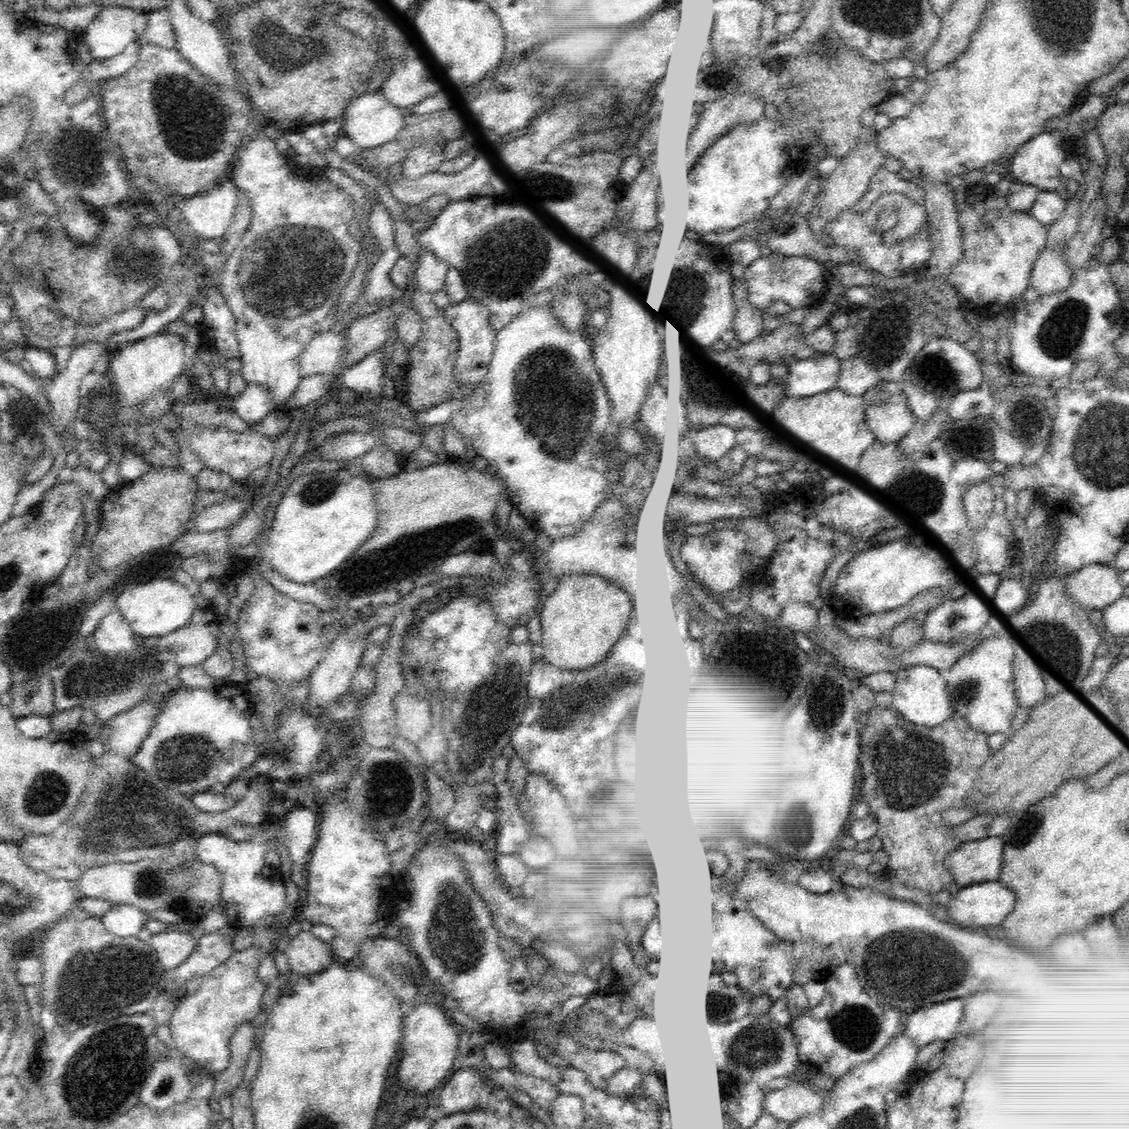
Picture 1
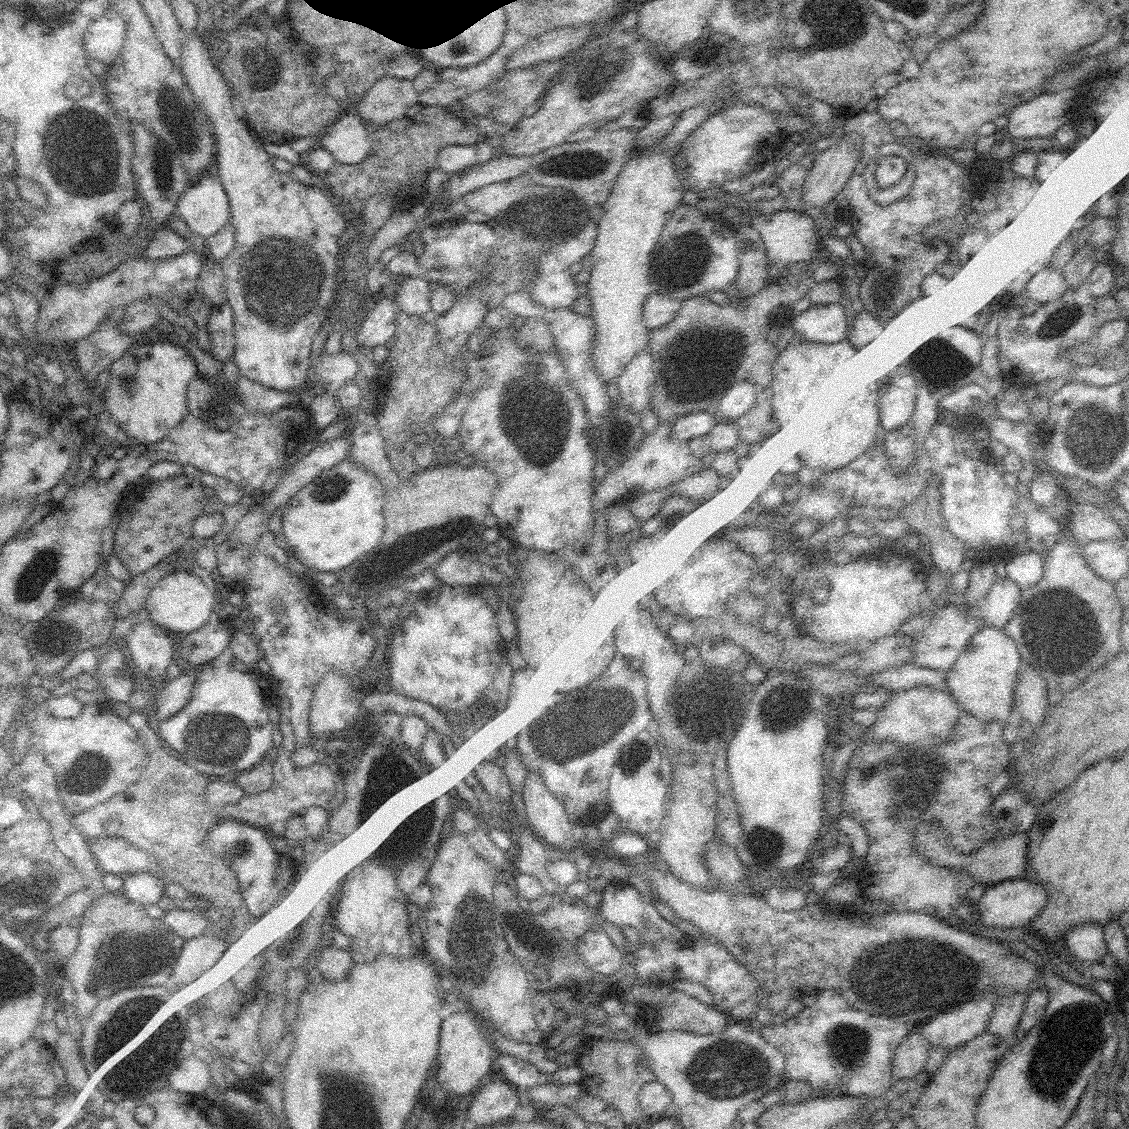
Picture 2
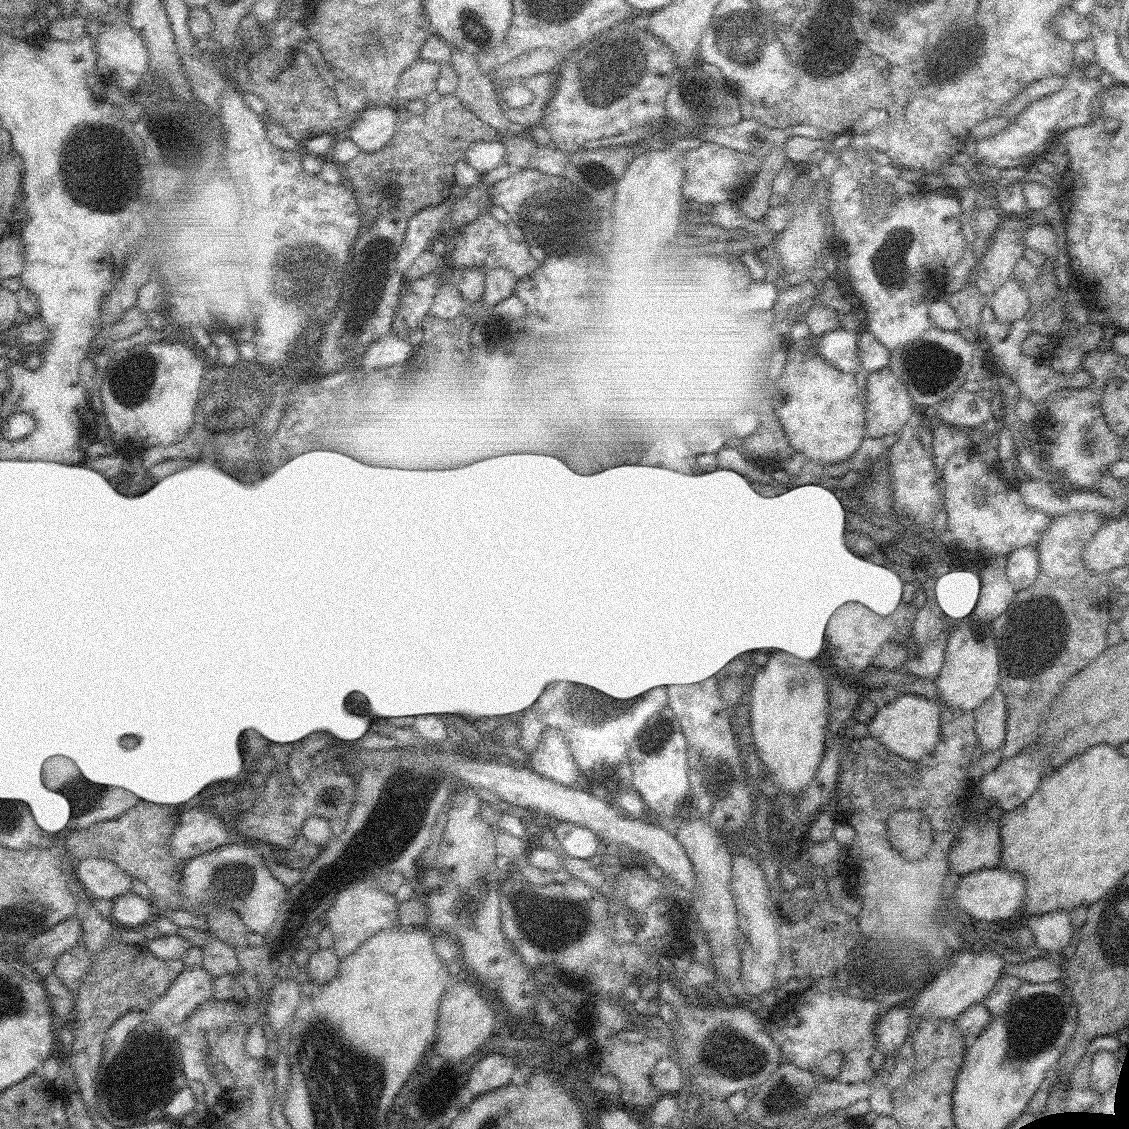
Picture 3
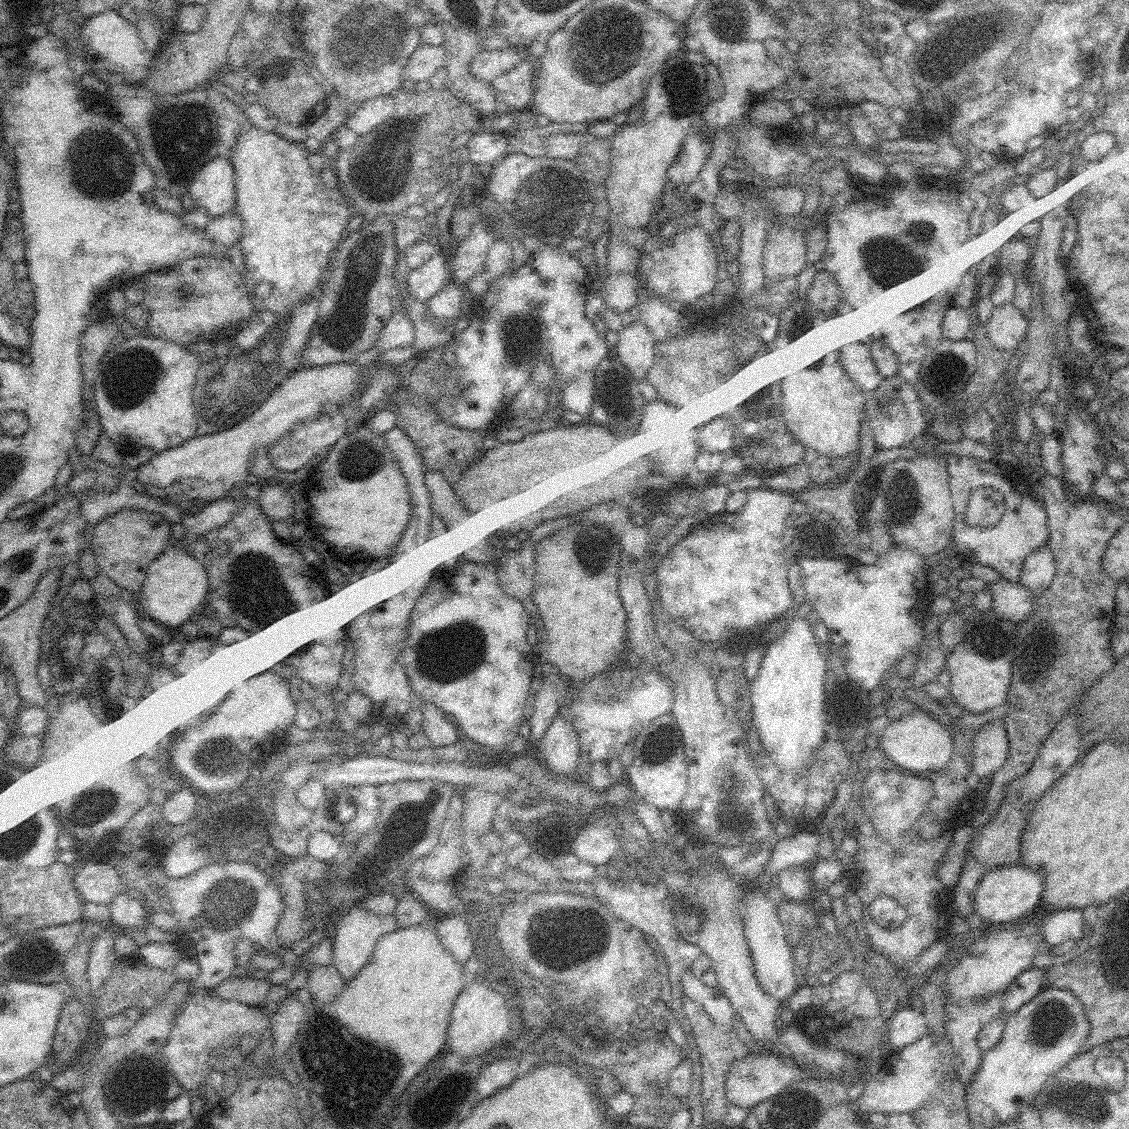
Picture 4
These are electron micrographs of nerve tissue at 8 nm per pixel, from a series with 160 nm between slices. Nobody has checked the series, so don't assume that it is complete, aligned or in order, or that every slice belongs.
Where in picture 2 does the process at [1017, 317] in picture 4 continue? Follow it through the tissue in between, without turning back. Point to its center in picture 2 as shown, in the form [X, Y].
[1047, 285]

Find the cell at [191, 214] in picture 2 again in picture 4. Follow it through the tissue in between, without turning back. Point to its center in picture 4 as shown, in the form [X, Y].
[213, 189]

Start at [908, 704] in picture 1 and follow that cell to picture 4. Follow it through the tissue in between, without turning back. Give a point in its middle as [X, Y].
[917, 743]

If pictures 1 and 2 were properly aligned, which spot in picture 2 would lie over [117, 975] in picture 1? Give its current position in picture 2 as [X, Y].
[143, 948]

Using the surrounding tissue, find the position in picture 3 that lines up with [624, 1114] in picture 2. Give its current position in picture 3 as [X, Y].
[629, 1093]

